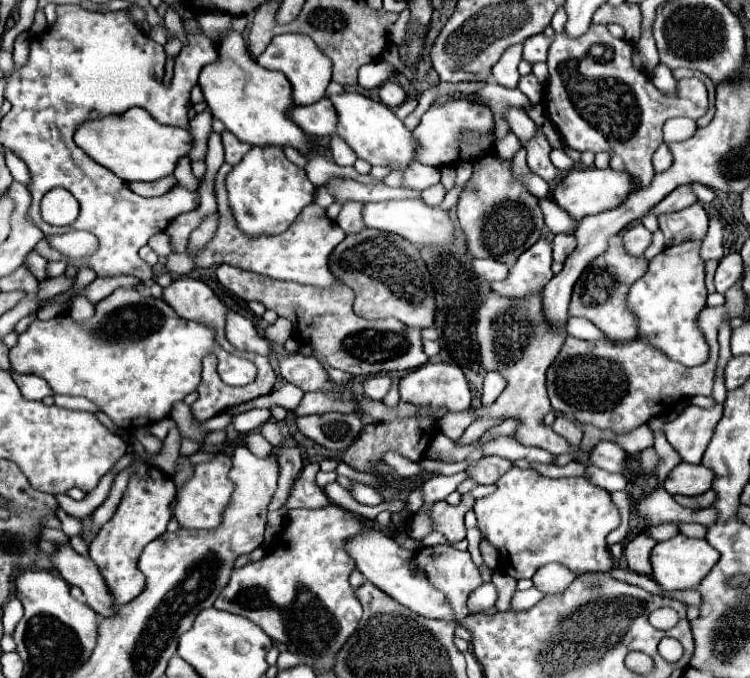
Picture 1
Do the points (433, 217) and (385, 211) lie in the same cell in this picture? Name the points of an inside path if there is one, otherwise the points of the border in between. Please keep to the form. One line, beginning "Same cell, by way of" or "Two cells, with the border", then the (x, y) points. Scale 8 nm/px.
Same cell, by way of (409, 212)

